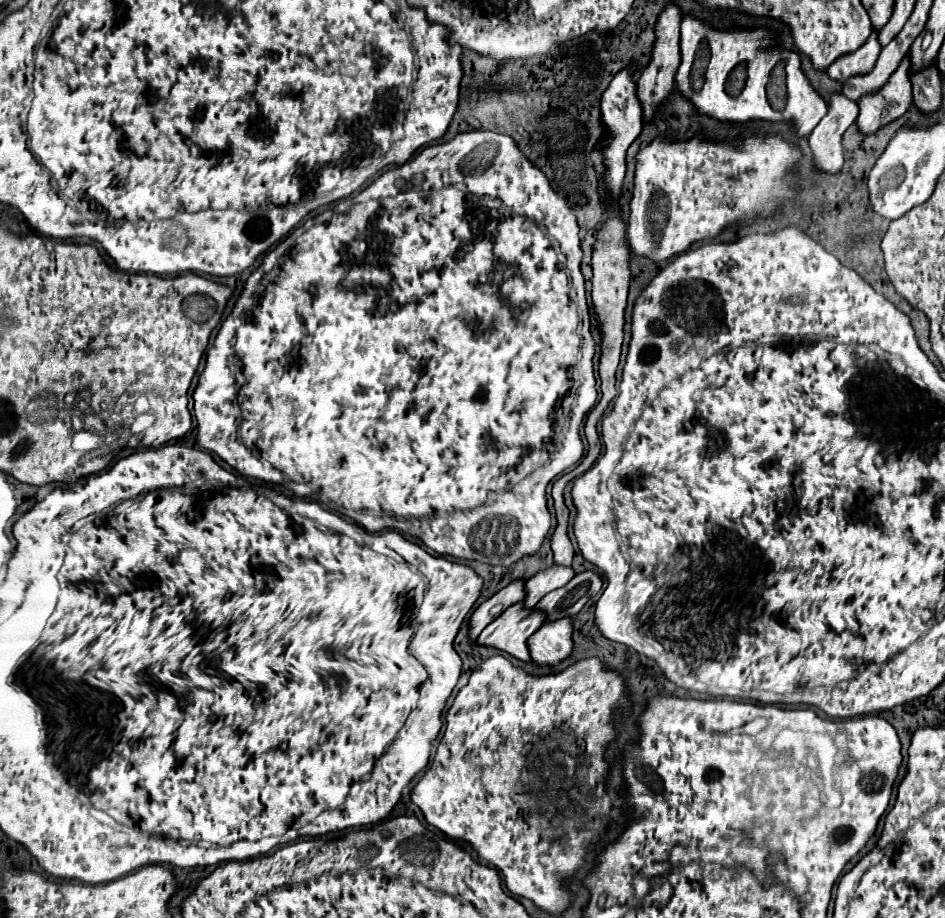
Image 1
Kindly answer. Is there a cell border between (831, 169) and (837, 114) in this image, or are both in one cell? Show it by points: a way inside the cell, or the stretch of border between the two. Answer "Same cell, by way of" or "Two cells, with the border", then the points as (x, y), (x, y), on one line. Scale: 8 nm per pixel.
Same cell, by way of (829, 166), (830, 130)

